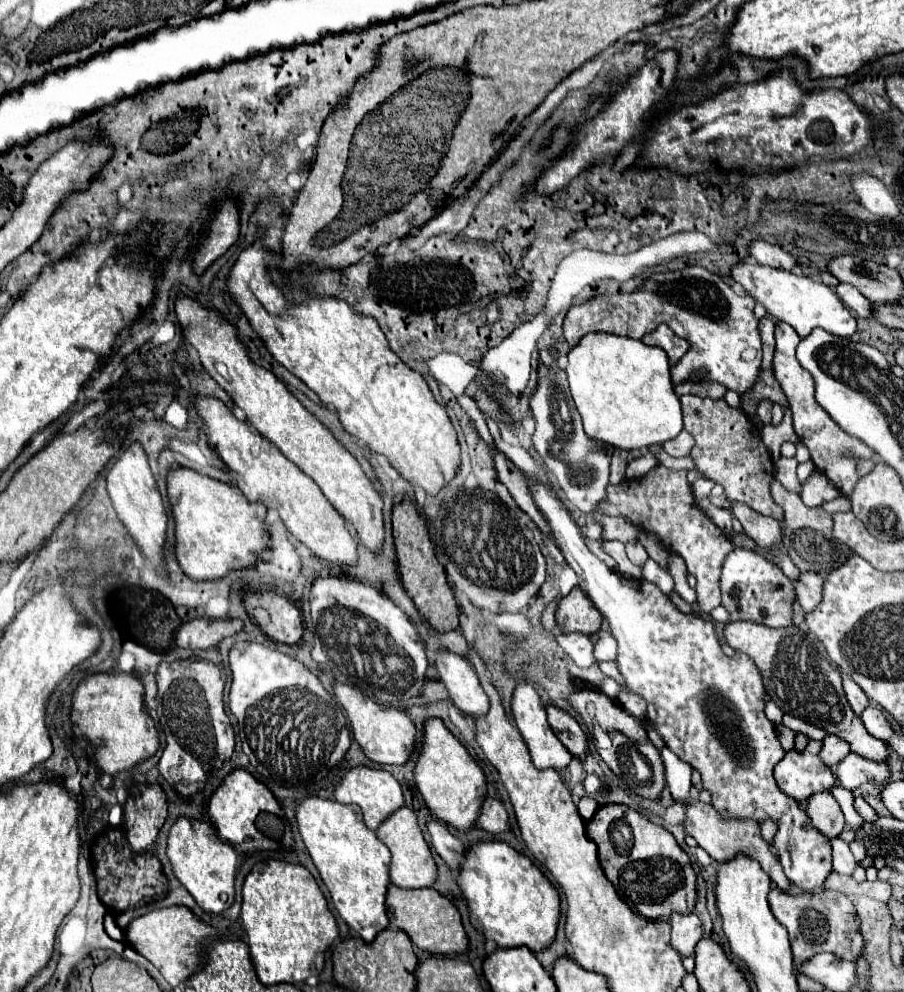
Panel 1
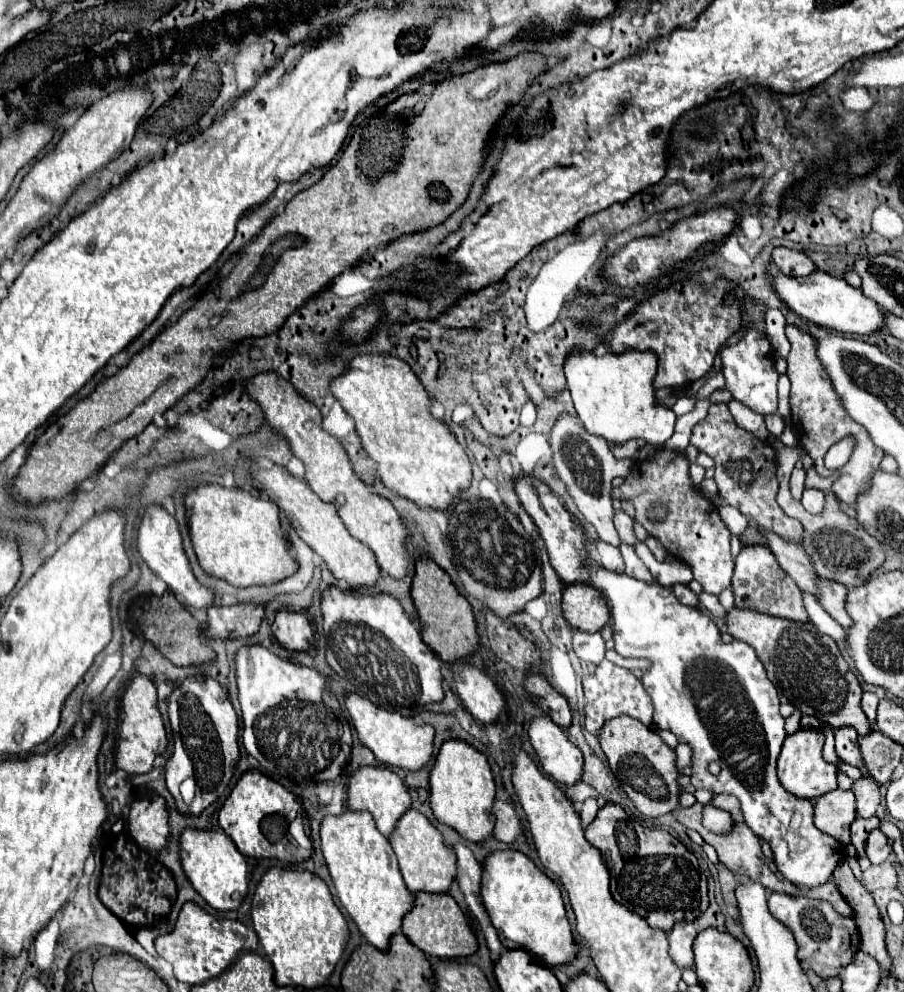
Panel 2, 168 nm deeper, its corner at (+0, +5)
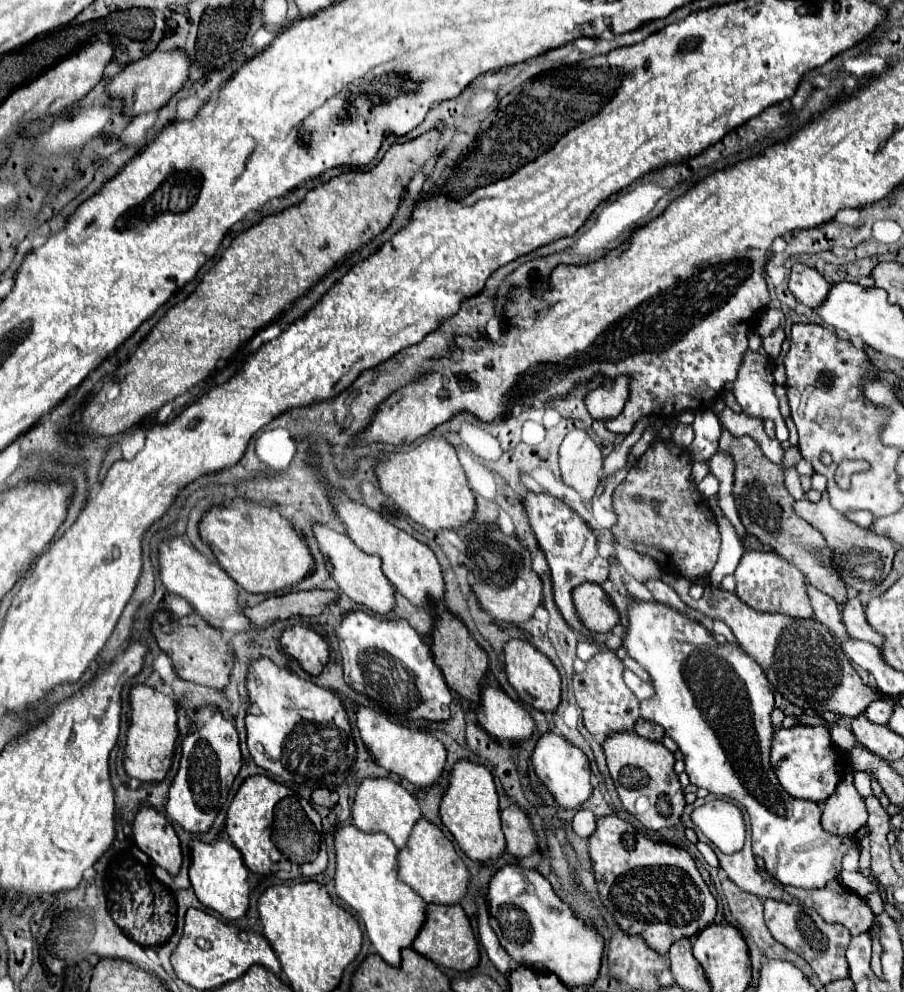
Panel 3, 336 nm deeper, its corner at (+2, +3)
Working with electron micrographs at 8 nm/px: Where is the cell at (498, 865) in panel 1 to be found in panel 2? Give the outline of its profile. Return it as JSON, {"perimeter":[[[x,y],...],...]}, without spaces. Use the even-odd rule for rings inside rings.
{"perimeter":[[[505,849],[487,855],[483,863],[481,899],[503,947],[525,949],[551,967],[569,963],[577,949],[559,887],[521,851]]]}

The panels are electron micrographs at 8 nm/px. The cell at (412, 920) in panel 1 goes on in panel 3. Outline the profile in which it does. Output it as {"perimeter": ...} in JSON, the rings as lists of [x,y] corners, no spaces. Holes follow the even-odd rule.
{"perimeter":[[[429,905],[429,915],[421,927],[413,949],[437,965],[455,971],[469,971],[479,965],[479,945],[461,905]]]}

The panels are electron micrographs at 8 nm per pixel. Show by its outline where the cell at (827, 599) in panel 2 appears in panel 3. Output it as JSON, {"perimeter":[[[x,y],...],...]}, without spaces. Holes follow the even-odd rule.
{"perimeter":[[[851,597],[847,601],[847,605],[843,605],[843,623],[847,627],[847,633],[853,637],[853,639],[861,639],[861,641],[867,641],[867,643],[873,643],[877,647],[883,645],[883,635],[877,633],[869,623],[867,623],[867,617],[865,617],[865,611],[859,603],[857,597]]]}

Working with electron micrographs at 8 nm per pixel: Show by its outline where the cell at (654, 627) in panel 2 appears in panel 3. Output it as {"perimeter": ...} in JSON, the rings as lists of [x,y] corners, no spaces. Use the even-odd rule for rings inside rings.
{"perimeter":[[[631,601],[629,629],[625,635],[625,649],[651,675],[655,697],[641,701],[641,717],[653,721],[675,739],[685,753],[685,771],[693,785],[715,795],[733,797],[751,817],[753,853],[765,861],[765,871],[779,883],[803,889],[821,889],[841,873],[843,855],[857,845],[855,835],[831,835],[821,827],[821,809],[815,801],[795,799],[779,785],[771,763],[769,749],[775,733],[771,725],[773,693],[763,669],[743,653],[739,645],[719,645],[713,635],[687,615],[667,609],[667,605]]]}

